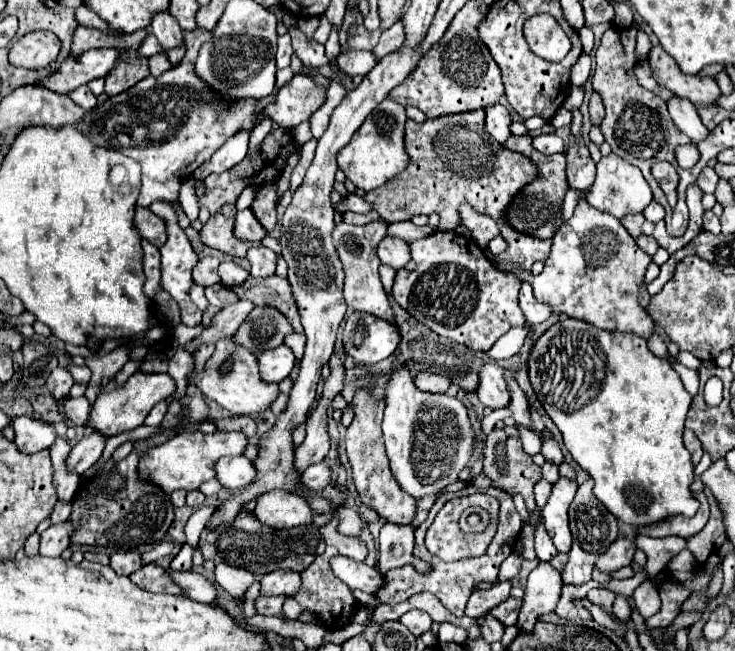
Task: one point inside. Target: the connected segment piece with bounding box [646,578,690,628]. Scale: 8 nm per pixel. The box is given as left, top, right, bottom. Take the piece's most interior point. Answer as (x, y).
(672, 594)

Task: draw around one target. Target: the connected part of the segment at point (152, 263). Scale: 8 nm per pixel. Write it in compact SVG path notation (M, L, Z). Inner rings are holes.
M148 240L142 242L142 248L144 248L144 274L146 274L144 292L146 292L146 296L154 298L154 292L159 290L161 278L160 253L159 249L154 244L150 244Z

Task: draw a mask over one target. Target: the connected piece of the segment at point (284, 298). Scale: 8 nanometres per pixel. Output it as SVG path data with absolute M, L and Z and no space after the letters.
M268 276L268 278L250 278L242 286L234 286L236 294L242 300L250 300L258 306L272 304L280 312L286 314L286 318L292 322L296 332L302 332L298 306L294 306L294 296L290 292L290 282L280 276Z

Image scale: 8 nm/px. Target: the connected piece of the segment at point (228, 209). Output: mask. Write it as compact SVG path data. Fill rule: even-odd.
M226 204L218 214L210 216L210 220L200 230L200 236L202 236L202 242L206 246L216 248L220 252L226 252L230 256L244 258L246 250L252 246L258 246L260 242L238 240L234 236L234 216L236 216L236 206Z

